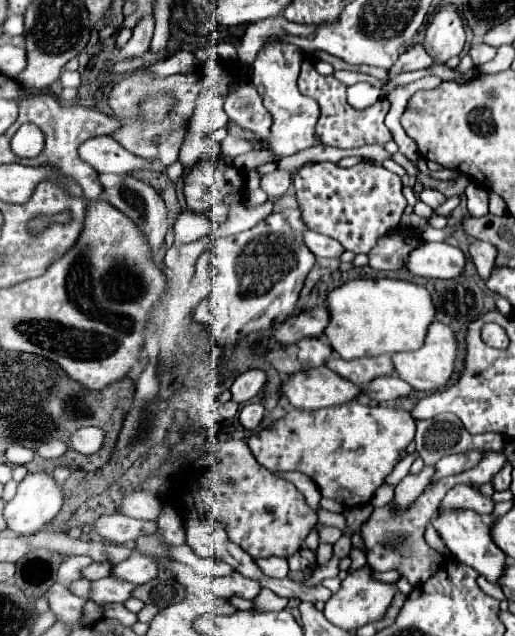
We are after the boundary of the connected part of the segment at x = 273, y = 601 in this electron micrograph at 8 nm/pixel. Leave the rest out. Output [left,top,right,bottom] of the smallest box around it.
[253,588,287,612]

